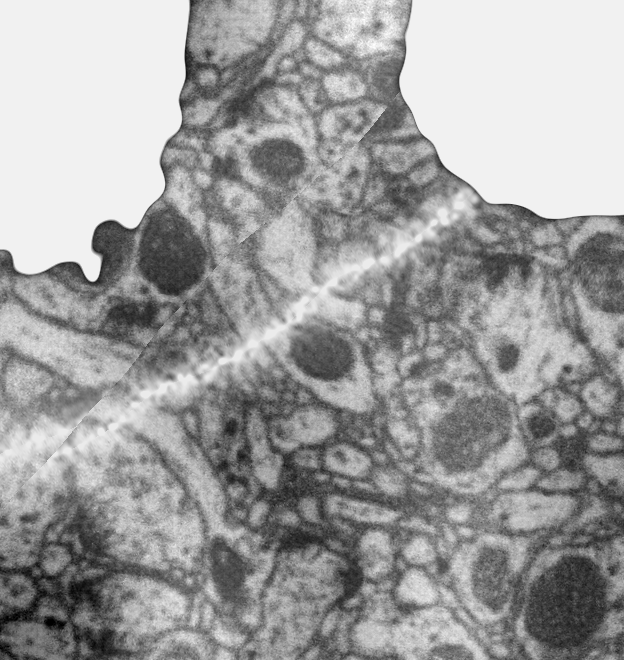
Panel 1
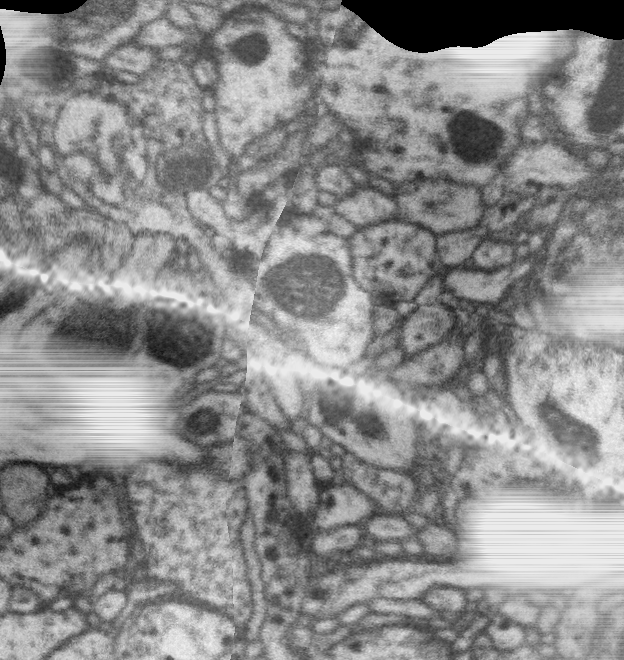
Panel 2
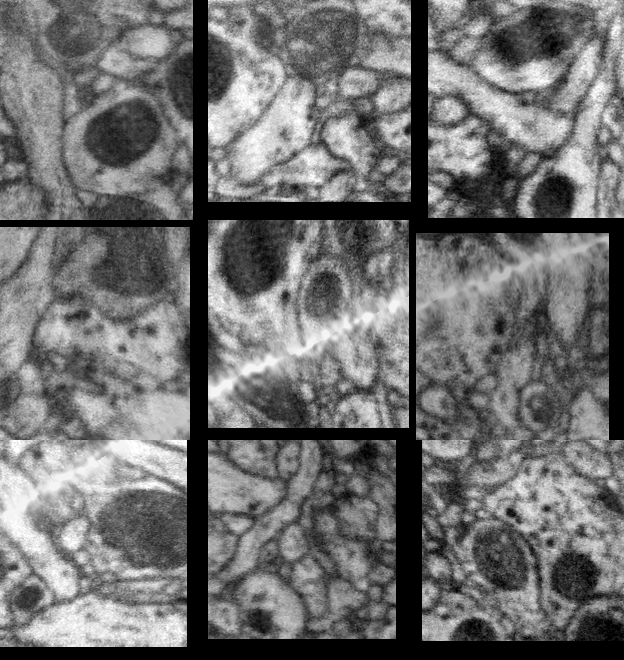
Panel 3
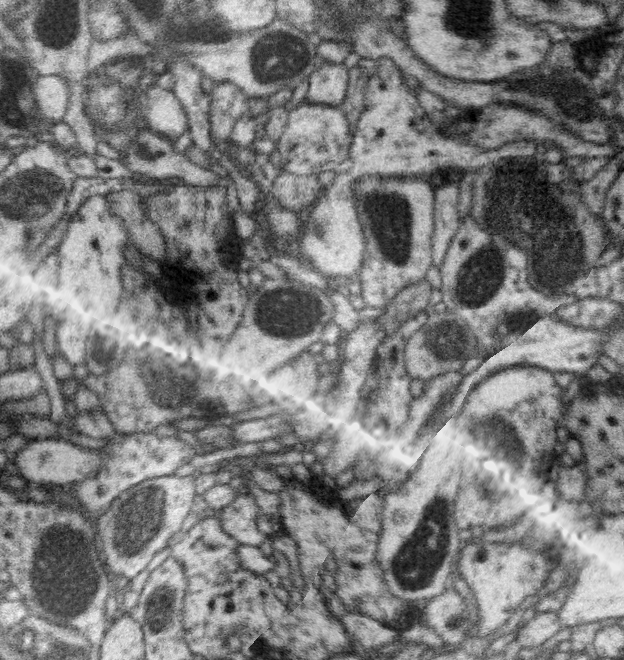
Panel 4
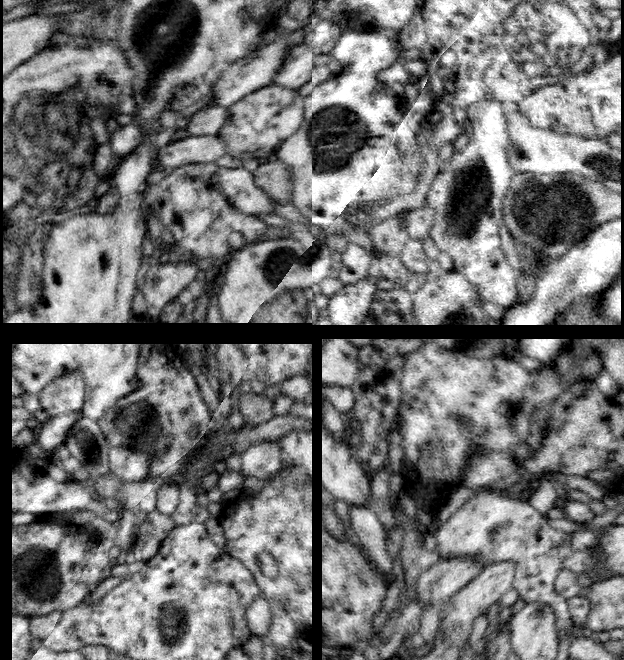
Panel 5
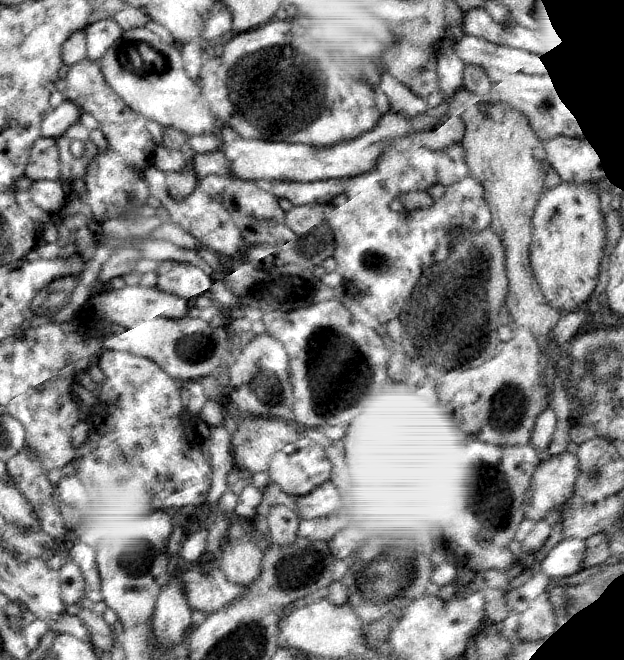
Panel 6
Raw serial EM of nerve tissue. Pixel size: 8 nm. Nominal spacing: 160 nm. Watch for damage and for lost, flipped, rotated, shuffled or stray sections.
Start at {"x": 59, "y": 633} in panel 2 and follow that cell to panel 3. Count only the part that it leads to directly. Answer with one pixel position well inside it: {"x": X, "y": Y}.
{"x": 160, "y": 633}

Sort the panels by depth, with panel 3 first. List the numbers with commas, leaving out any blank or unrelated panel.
3, 6, 4, 1, 2, 5

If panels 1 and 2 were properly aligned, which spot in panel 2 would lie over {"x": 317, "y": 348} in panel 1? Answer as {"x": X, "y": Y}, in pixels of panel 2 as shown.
{"x": 370, "y": 417}

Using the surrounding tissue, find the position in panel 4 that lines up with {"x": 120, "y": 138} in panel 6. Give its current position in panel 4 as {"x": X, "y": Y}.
{"x": 319, "y": 533}

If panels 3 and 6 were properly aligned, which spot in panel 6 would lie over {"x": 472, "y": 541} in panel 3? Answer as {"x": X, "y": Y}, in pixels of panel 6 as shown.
{"x": 19, "y": 225}

